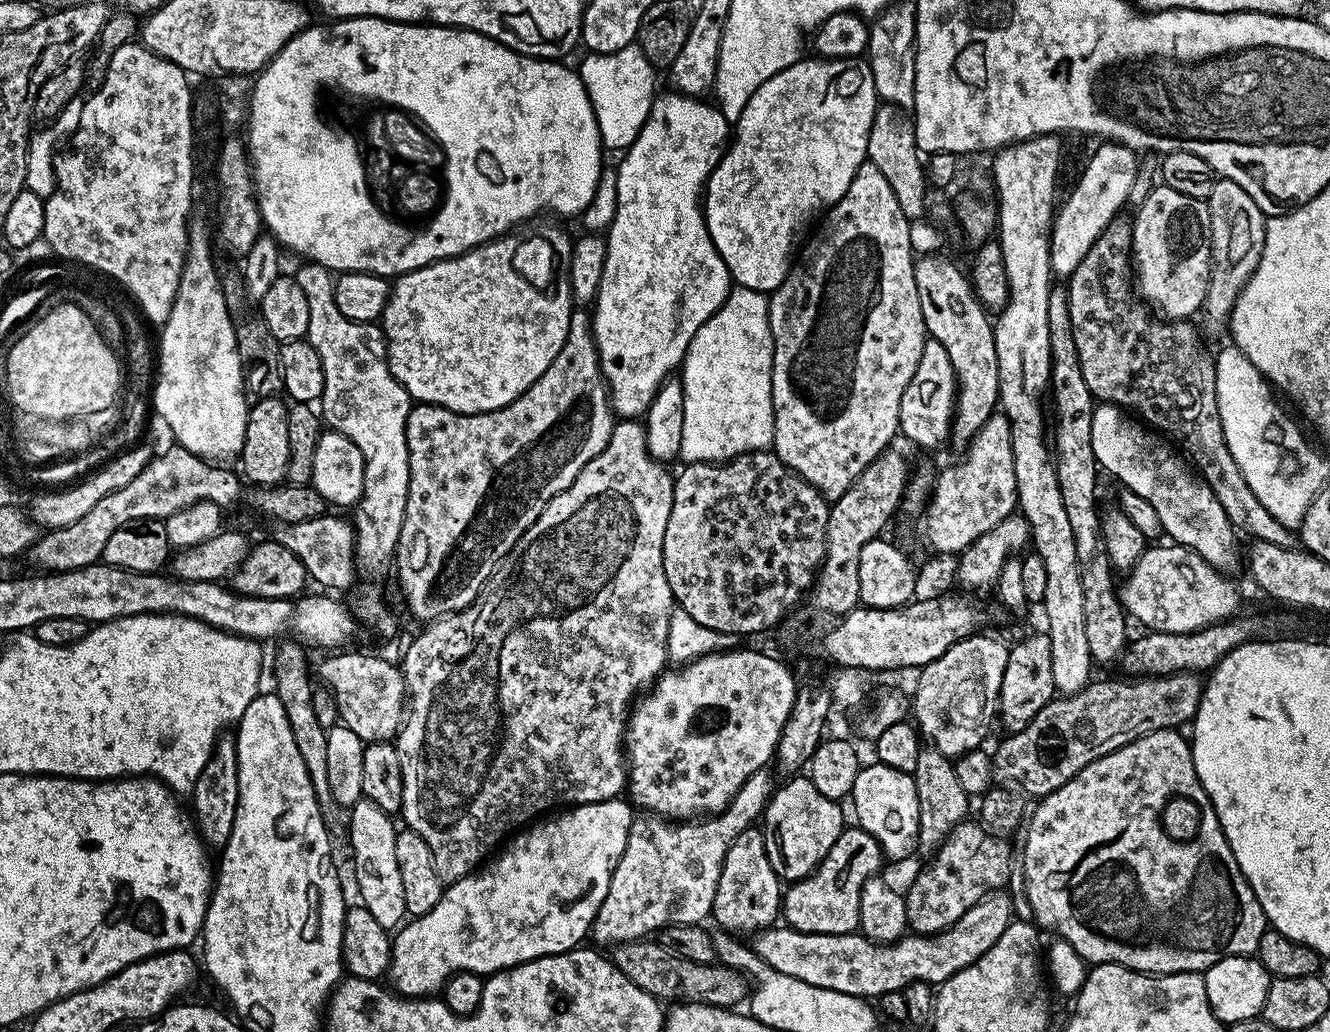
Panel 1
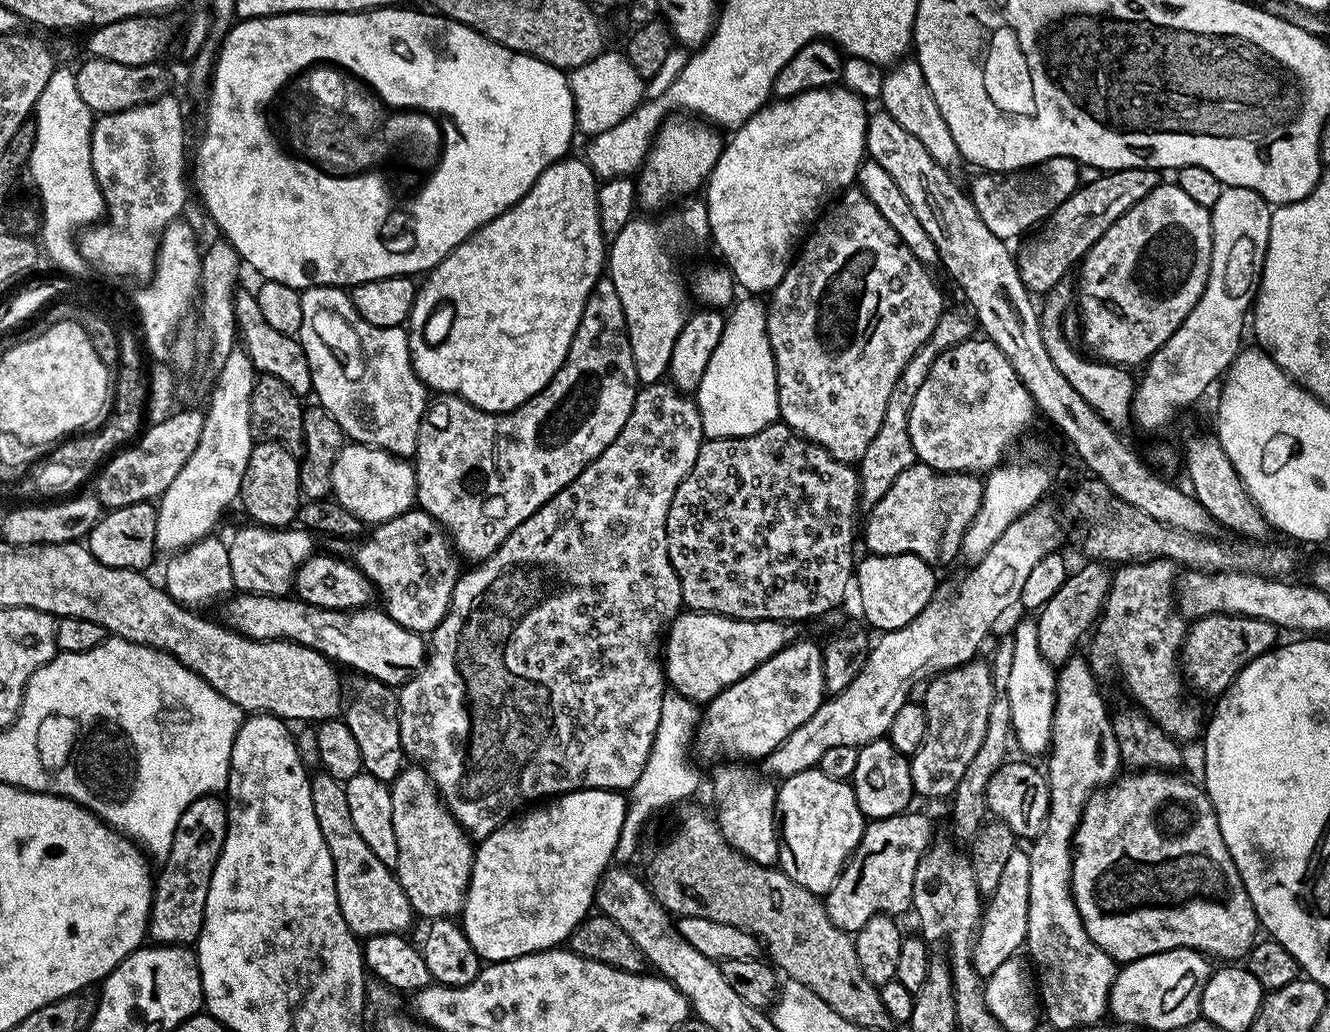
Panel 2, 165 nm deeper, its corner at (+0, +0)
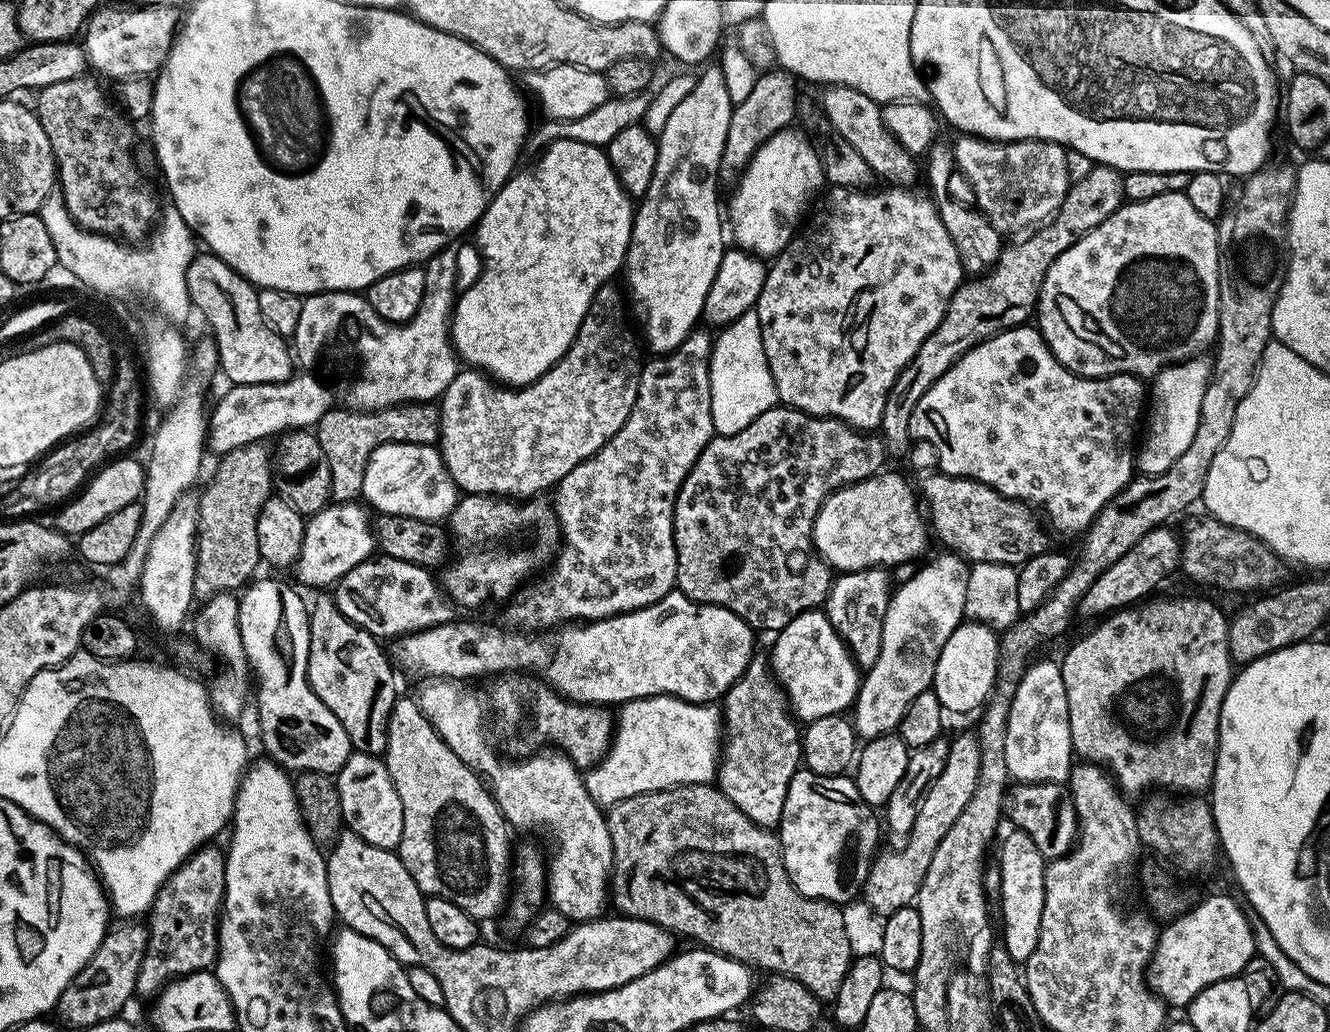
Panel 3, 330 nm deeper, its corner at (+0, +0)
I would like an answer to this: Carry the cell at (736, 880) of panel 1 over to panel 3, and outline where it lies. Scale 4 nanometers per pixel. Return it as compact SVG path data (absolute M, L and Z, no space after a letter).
M753 655L747 670L734 682L734 686L722 697L722 751L718 765L718 787L746 818L750 818L758 826L769 830L775 829L782 818L782 810L786 806L786 790L790 786L790 778L801 767L802 753L800 741L802 728L798 723L788 702L788 695L776 673L770 667L767 655Z

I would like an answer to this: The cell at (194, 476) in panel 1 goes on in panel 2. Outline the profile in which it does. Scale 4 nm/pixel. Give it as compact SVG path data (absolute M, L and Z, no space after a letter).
M409 510L375 525L360 542L361 544L356 548L356 556L354 555L354 563L364 571L365 578L371 582L378 596L384 599L383 611L387 612L390 618L394 618L398 626L406 626L406 630L421 634L432 633L448 612L454 586L462 575L461 561L454 551L448 533L430 514Z

